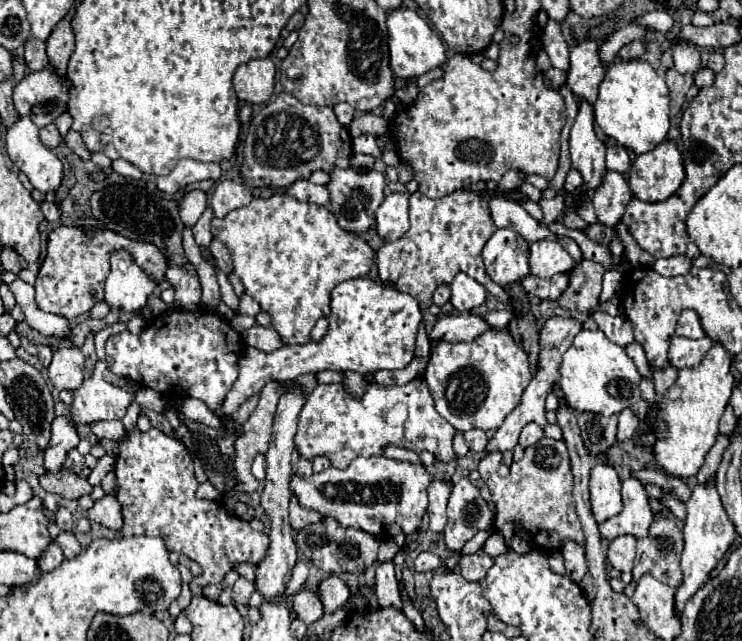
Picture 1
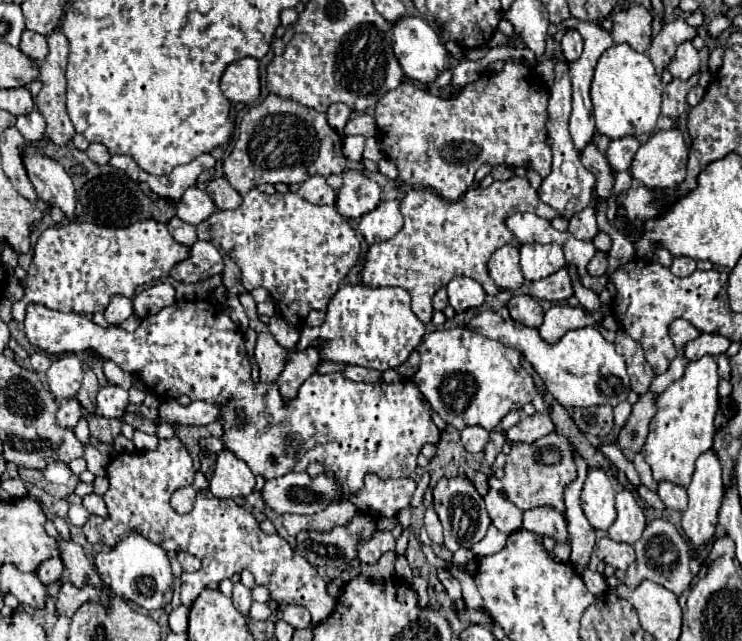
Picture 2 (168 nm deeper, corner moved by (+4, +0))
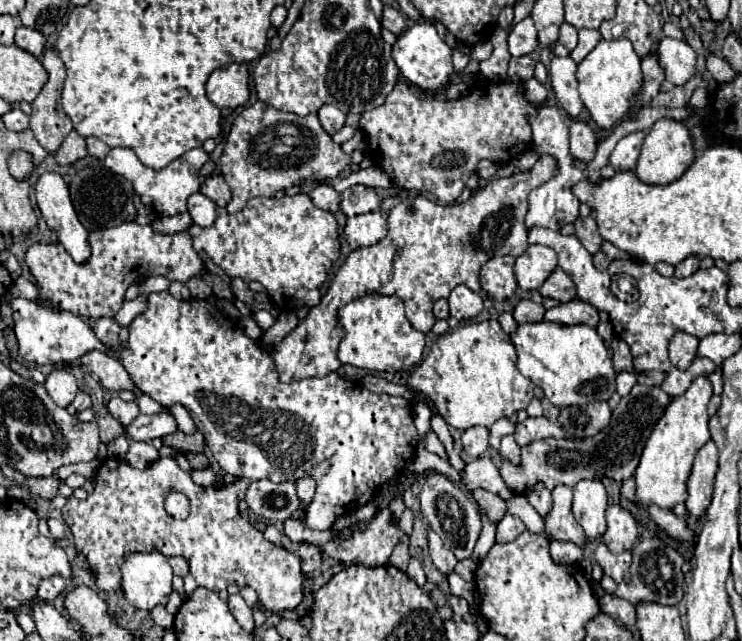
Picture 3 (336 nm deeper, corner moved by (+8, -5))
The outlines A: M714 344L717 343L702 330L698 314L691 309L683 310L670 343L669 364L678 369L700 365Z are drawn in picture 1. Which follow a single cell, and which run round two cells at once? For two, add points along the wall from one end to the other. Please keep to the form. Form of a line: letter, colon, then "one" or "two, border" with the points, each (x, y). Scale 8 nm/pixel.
A: two, border (675, 335), (693, 339), (706, 335)

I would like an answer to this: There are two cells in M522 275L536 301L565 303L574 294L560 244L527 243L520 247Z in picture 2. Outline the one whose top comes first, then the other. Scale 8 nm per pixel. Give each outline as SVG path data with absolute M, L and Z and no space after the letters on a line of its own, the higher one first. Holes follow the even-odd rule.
M527 243L519 248L521 272L526 284L542 280L567 266L560 244Z
M565 268L554 272L551 276L527 284L536 301L565 303L574 294L571 278Z

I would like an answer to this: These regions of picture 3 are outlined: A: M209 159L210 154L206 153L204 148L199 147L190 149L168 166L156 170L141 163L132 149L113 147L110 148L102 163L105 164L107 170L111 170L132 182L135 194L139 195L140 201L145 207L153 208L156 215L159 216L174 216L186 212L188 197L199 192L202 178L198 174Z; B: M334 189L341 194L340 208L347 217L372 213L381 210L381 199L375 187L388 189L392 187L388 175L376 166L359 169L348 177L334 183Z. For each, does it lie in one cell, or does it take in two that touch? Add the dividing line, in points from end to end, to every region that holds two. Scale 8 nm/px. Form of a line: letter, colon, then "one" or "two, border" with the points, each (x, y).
A: one
B: two, border (373, 188), (366, 184), (357, 183), (348, 186), (341, 194)

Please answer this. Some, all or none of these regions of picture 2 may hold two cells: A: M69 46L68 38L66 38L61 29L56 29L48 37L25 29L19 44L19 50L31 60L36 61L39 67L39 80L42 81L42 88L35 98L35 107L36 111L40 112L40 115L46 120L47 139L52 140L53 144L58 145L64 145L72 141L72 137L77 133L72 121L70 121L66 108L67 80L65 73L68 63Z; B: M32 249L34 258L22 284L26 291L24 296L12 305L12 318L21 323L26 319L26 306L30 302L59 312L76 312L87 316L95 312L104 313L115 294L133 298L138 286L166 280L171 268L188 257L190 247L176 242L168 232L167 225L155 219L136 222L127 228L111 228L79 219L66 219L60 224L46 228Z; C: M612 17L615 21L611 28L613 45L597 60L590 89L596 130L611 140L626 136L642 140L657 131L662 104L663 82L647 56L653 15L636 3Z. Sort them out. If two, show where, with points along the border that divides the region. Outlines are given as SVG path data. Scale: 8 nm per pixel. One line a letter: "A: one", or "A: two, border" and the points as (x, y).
A: two, border (47, 37), (48, 52), (42, 59), (36, 61)
B: one
C: two, border (613, 45), (627, 43), (633, 49), (646, 53)

